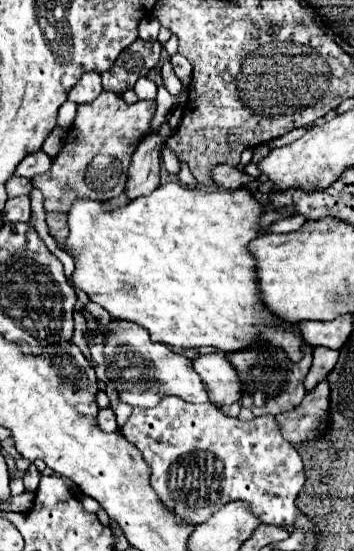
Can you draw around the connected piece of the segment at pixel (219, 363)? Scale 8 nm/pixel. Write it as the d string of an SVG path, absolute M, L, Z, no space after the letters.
M198 354L192 358L194 370L200 374L210 402L224 406L240 400L240 380L224 354Z

